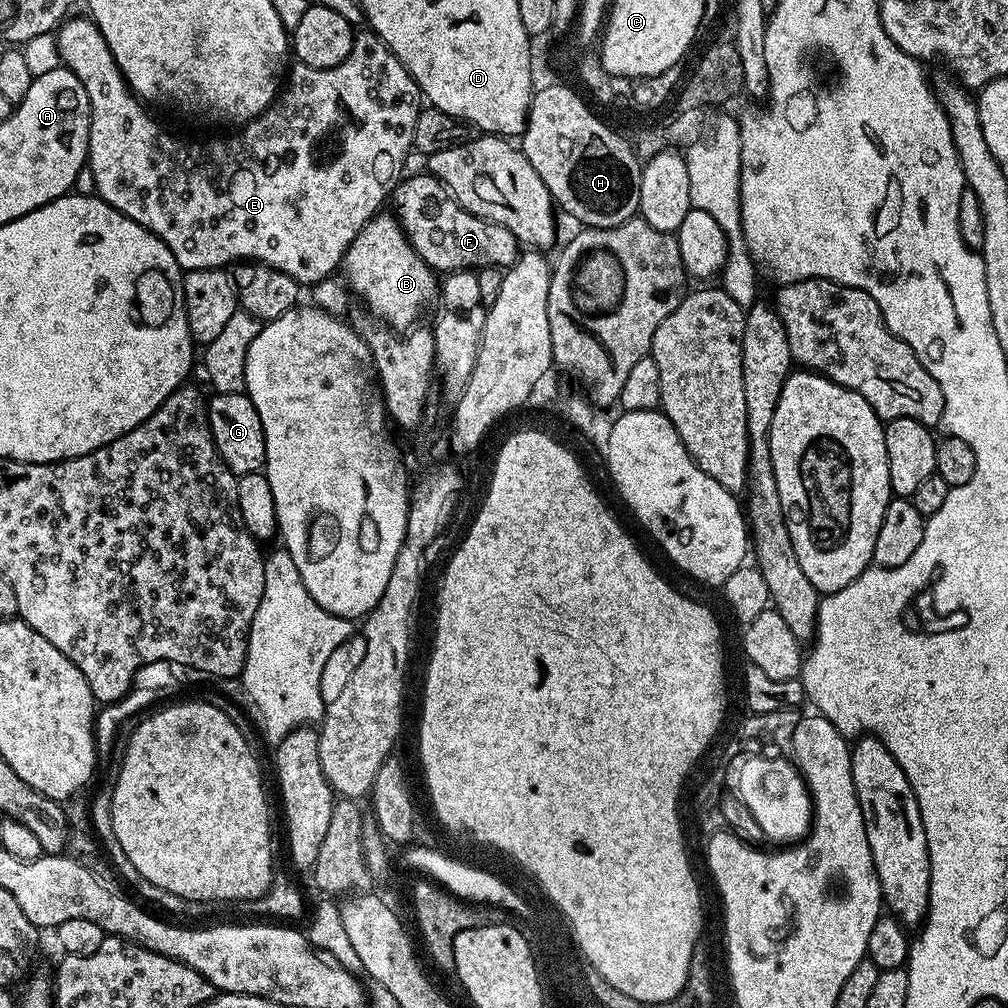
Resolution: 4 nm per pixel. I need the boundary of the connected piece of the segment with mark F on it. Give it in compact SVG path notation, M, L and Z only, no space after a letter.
M431 174L424 176L405 175L400 183L395 185L390 196L390 204L393 204L394 215L399 220L410 246L421 258L423 258L437 274L449 272L462 272L465 270L479 270L481 268L499 268L506 270L518 255L518 241L506 226L502 226L493 220L487 220L481 216L470 214L455 198L450 195L441 180L437 180Z

